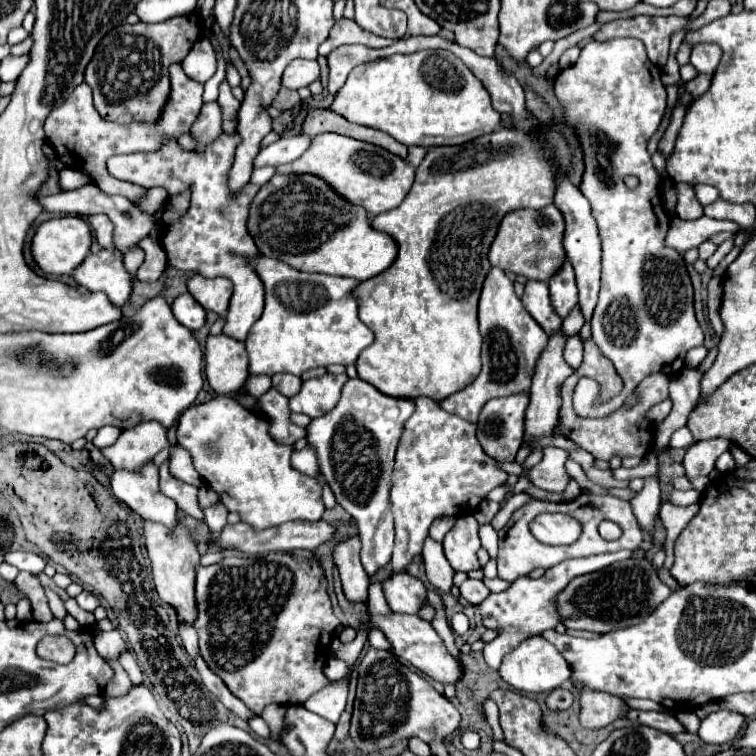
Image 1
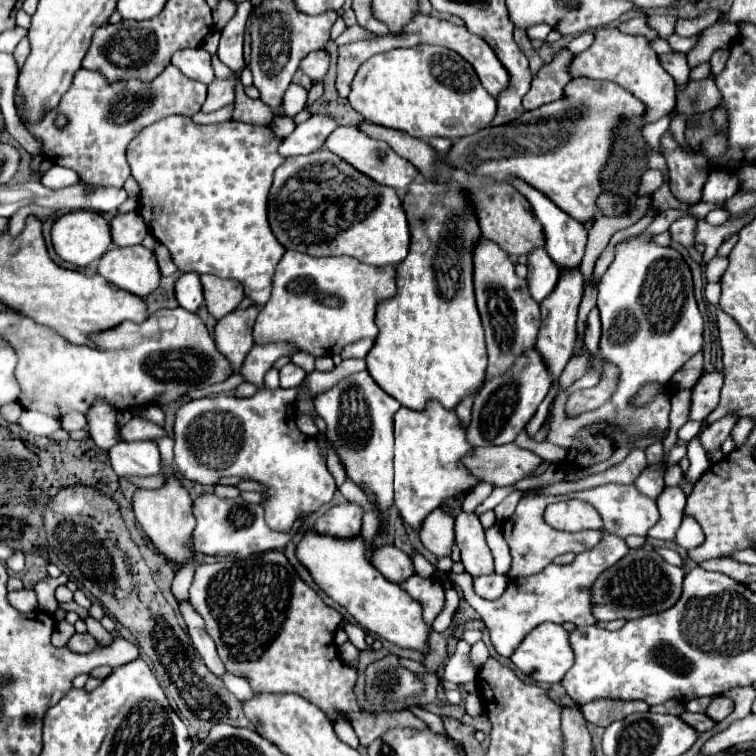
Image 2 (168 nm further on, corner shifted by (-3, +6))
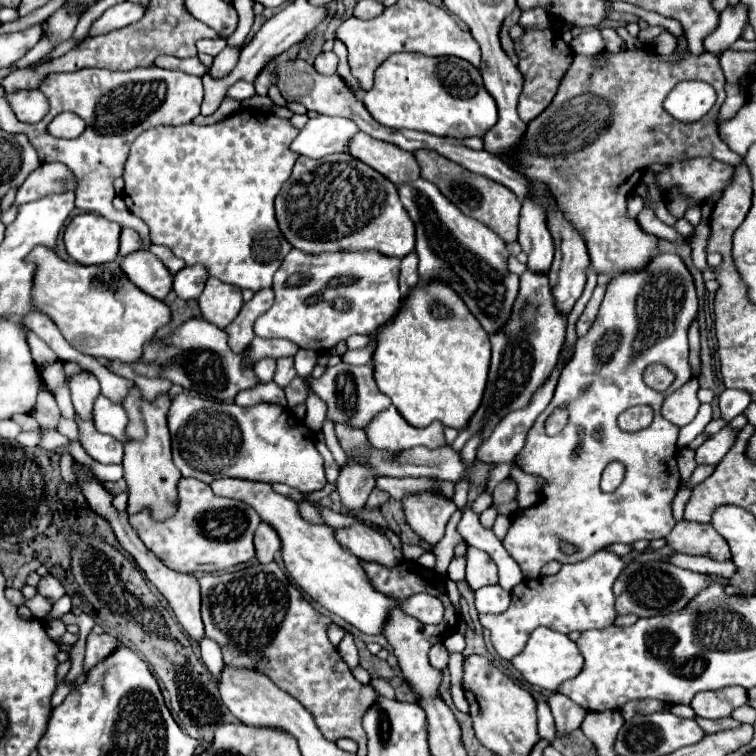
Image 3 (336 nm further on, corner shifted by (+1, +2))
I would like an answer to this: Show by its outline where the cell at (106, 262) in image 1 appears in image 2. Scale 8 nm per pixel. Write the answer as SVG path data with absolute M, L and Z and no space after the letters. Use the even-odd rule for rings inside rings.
M112 246L100 258L98 272L114 286L144 298L160 286L162 278L154 252L144 246Z

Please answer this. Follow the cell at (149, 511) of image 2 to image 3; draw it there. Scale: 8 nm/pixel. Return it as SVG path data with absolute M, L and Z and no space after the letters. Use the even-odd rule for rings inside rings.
M134 388L126 400L124 410L130 418L128 422L128 436L132 442L124 446L124 480L128 484L128 514L138 514L142 510L152 512L152 520L164 522L176 514L178 504L178 482L180 470L172 462L170 454L170 434L166 424L166 414L170 408L170 398L160 396L156 402L144 402L140 398L138 388Z

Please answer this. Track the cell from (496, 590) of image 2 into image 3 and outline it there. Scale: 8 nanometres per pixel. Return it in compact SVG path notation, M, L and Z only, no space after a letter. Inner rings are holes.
M482 586L476 590L476 608L480 614L500 614L510 604L510 592L502 586Z

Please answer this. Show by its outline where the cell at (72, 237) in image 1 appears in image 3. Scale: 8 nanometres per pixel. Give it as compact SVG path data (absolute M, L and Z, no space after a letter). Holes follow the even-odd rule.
M78 214L64 230L64 246L70 258L82 266L106 264L118 258L120 226L98 214Z

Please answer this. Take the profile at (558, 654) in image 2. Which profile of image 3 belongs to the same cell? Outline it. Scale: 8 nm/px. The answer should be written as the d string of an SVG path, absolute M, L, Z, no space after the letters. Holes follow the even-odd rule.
M536 628L524 648L524 652L520 652L518 656L512 658L512 664L520 670L520 674L534 686L546 688L546 690L556 690L560 682L576 676L584 664L584 658L576 646L576 642L572 642L566 634L562 632L554 632L548 628Z

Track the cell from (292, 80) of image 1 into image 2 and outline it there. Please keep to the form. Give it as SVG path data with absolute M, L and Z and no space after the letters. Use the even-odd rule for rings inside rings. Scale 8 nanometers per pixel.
M326 50L310 52L310 54L300 62L300 68L304 70L304 74L308 74L314 82L324 78L324 74L328 72L328 66L330 66L330 56L328 56Z

